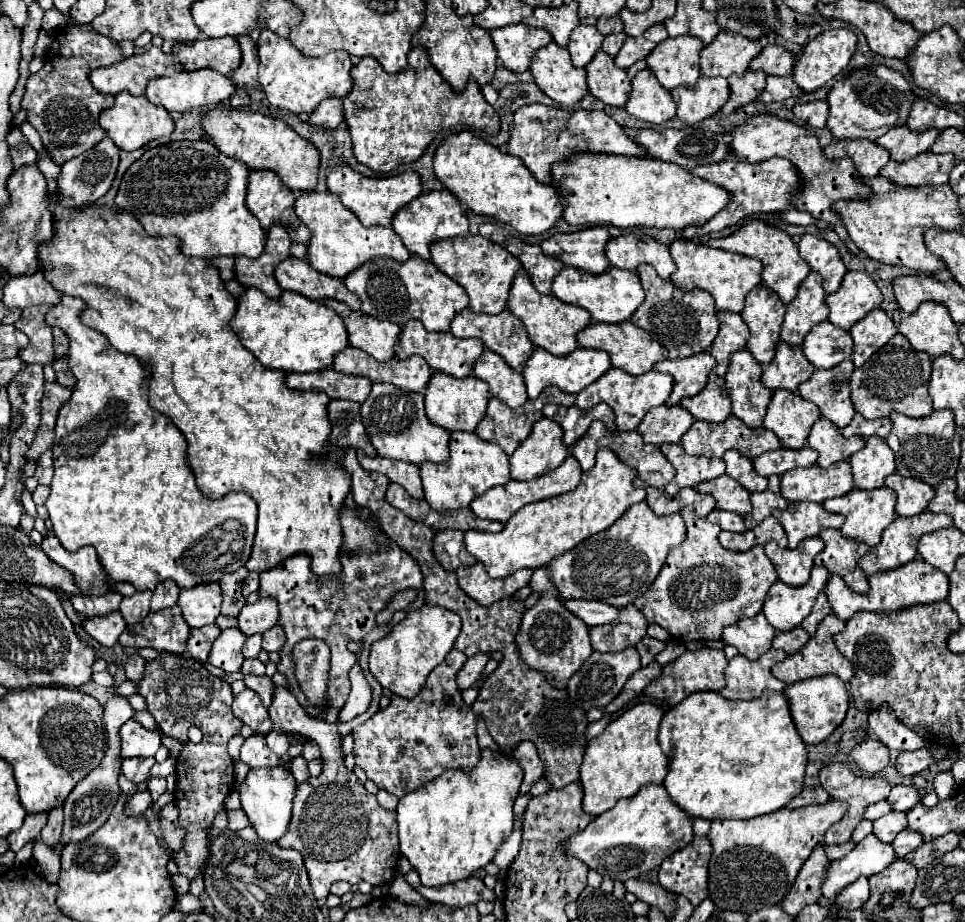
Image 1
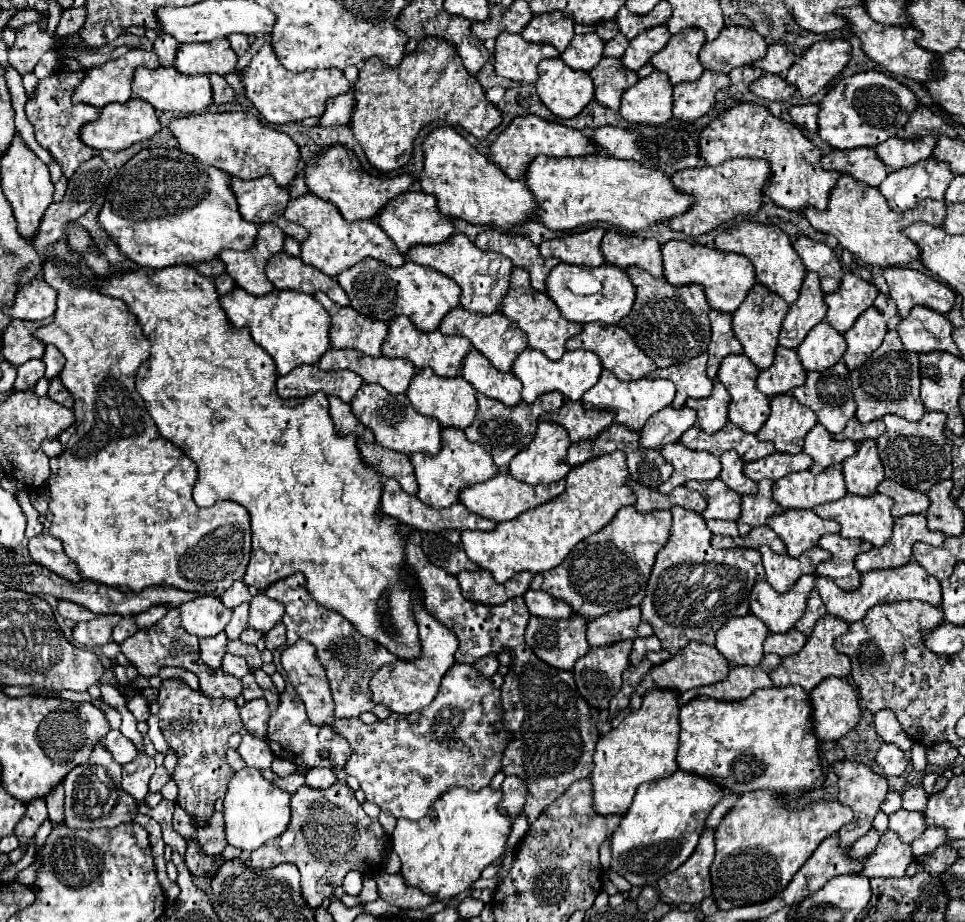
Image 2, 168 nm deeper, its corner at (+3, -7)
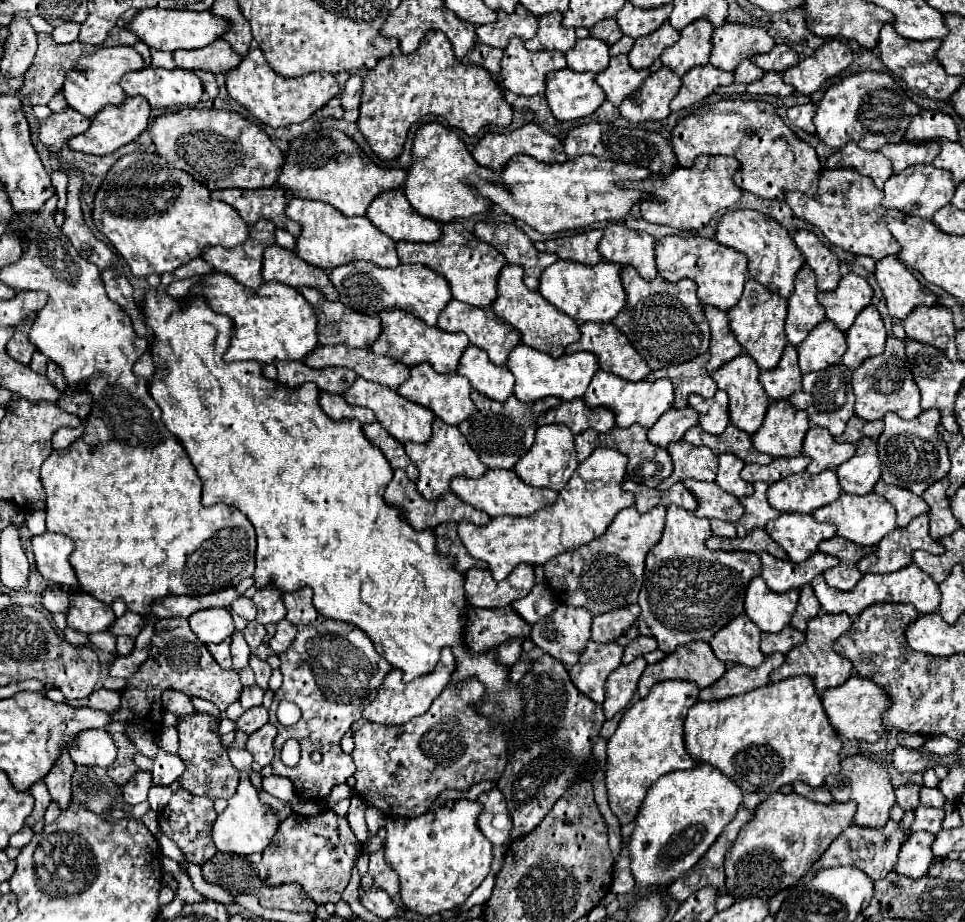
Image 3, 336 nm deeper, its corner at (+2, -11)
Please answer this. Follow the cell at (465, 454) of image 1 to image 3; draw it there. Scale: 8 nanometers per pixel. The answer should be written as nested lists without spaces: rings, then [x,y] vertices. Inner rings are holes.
[[[434,418],[432,422],[432,438],[430,442],[424,444],[416,444],[416,442],[406,442],[404,444],[406,454],[416,462],[420,476],[418,476],[418,492],[426,498],[426,500],[436,500],[440,498],[444,492],[450,490],[450,480],[454,476],[466,476],[466,478],[480,478],[488,468],[480,462],[478,454],[468,446],[466,438],[460,434],[458,426],[450,426],[446,422],[442,422],[440,418]]]

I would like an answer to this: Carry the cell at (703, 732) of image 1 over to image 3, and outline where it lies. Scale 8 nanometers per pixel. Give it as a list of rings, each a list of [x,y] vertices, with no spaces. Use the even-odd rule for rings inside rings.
[[[794,676],[782,682],[770,682],[758,690],[740,694],[736,698],[724,698],[718,702],[696,702],[688,710],[684,724],[686,748],[692,758],[708,762],[732,778],[744,792],[778,792],[782,784],[802,780],[812,788],[822,786],[826,776],[840,772],[840,750],[842,740],[832,728],[822,700],[810,676]]]

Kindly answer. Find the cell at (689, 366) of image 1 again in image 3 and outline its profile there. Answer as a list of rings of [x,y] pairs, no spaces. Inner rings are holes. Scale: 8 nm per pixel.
[[[700,354],[698,358],[692,358],[690,362],[678,364],[678,366],[666,366],[662,370],[656,370],[648,376],[648,380],[658,378],[670,378],[674,382],[674,408],[688,406],[690,394],[700,394],[704,398],[712,398],[716,394],[714,380],[706,372],[706,362],[710,360],[710,354]]]

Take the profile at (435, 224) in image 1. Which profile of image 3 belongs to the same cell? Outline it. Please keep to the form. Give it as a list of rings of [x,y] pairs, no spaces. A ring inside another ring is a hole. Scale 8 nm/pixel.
[[[394,188],[390,192],[378,194],[366,210],[368,220],[384,234],[388,234],[394,242],[434,242],[440,238],[440,224],[420,216],[406,196],[402,188]]]

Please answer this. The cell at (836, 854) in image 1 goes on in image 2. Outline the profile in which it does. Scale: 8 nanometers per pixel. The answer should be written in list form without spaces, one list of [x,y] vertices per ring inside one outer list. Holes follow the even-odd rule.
[[[871,828],[865,836],[861,836],[861,838],[847,850],[847,858],[863,858],[863,856],[867,856],[867,854],[875,848],[875,844],[879,842],[879,838],[881,838],[881,834],[877,834],[877,832]]]

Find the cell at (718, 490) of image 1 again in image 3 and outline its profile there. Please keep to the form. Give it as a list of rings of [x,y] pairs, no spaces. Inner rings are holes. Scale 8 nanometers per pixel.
[[[684,480],[684,486],[694,494],[698,508],[696,508],[696,516],[698,518],[718,518],[718,520],[726,520],[726,522],[738,522],[740,516],[744,514],[744,508],[740,504],[740,500],[730,494],[724,492],[716,482],[698,482],[698,480]]]

